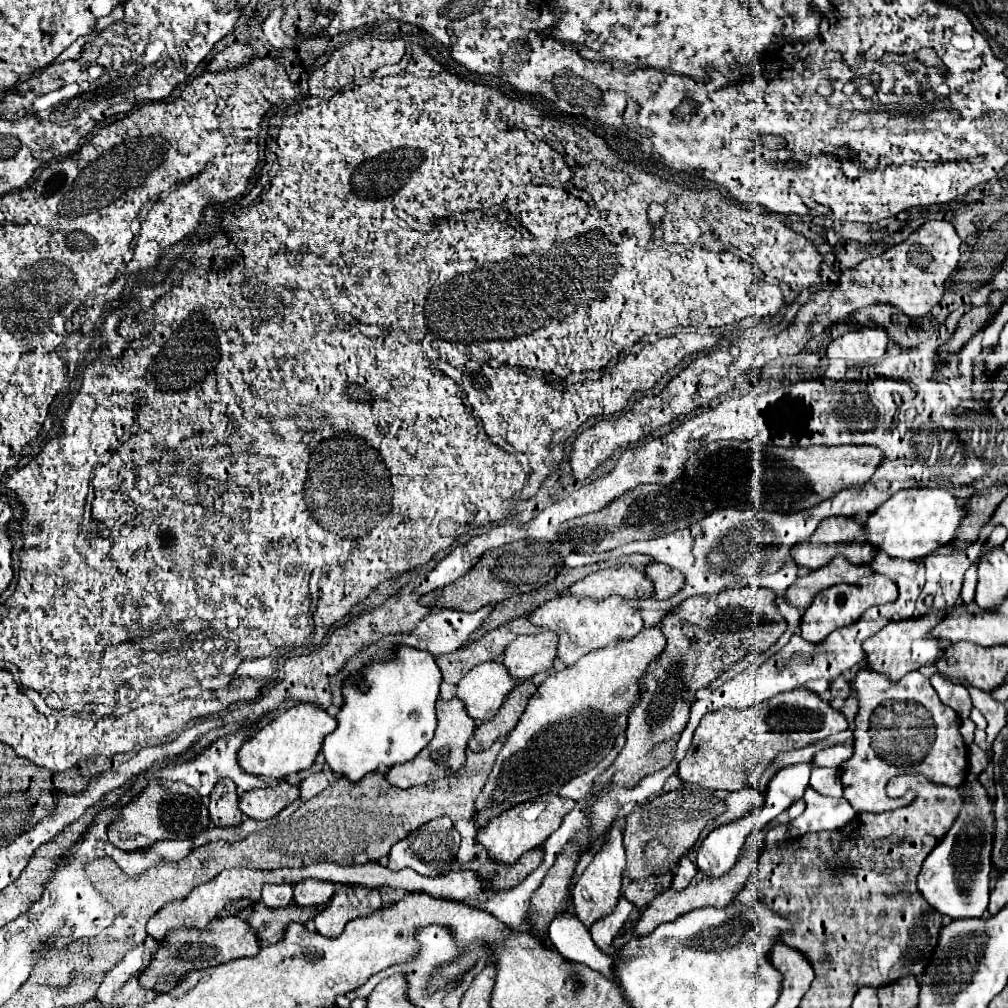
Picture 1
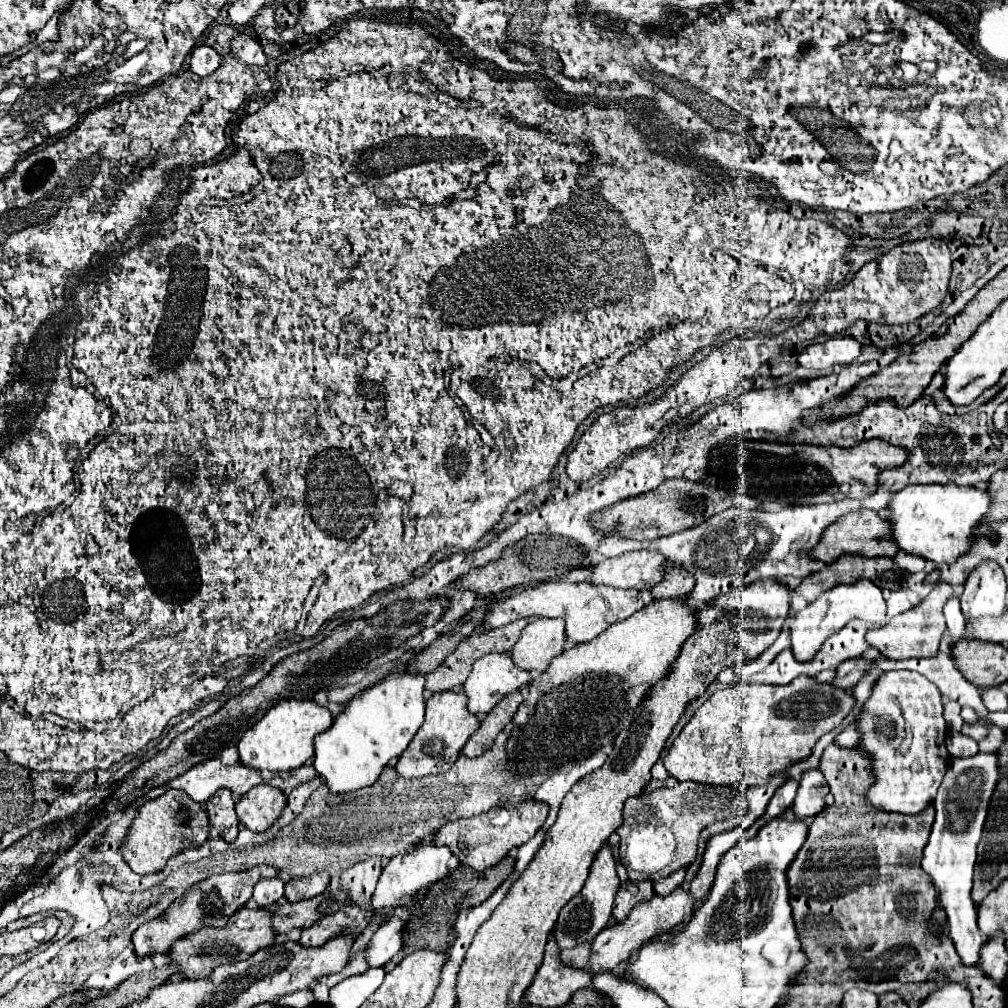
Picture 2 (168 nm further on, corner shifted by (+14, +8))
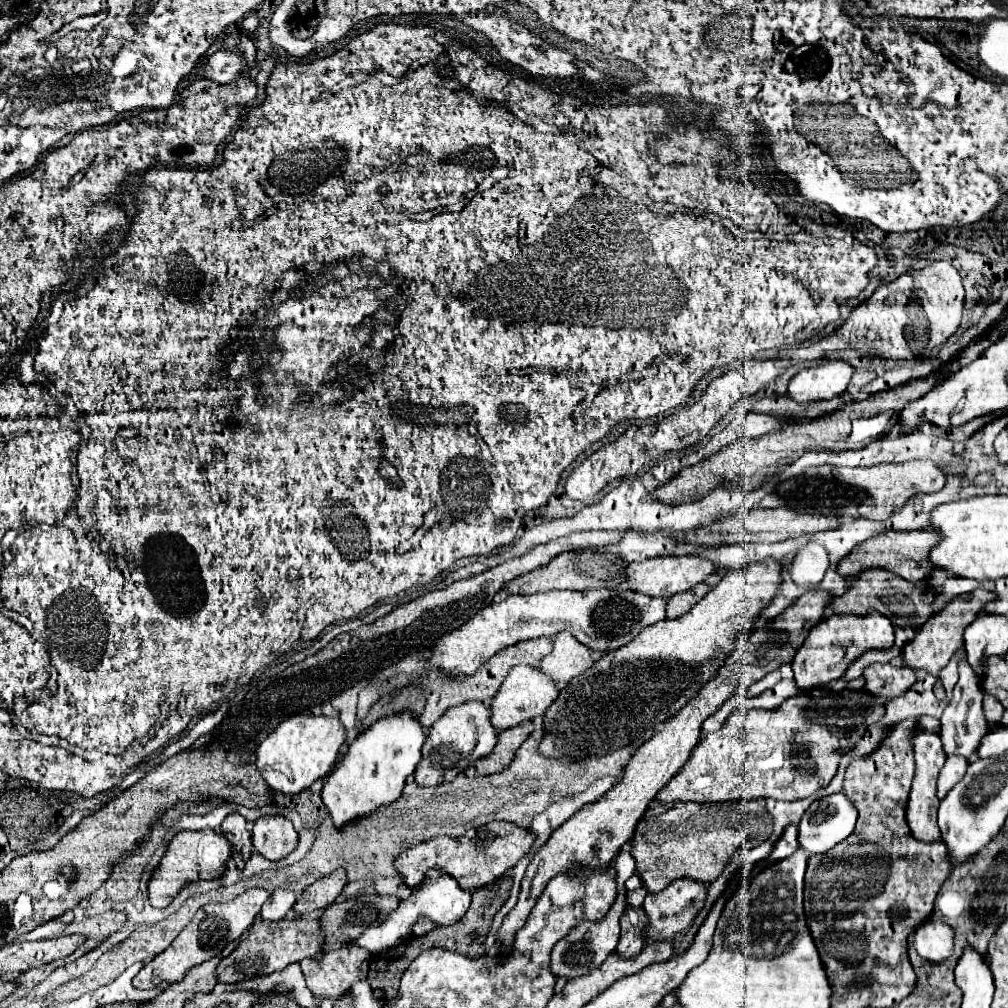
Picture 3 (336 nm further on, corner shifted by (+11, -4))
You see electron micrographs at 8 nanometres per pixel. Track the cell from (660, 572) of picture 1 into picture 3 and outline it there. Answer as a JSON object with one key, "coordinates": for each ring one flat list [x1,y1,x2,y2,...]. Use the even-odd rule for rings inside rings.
{"coordinates":[[697,584,687,592,675,594,667,600,667,618,679,618,681,614,685,614,693,604,697,604,711,588,707,584]]}

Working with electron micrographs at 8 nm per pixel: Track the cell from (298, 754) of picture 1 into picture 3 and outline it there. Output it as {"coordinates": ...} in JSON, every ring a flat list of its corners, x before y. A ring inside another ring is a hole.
{"coordinates":[[293,716,279,724,255,750,255,766,263,780,277,792,297,794,309,788,315,780,325,778,345,742,345,728,339,718,331,716]]}

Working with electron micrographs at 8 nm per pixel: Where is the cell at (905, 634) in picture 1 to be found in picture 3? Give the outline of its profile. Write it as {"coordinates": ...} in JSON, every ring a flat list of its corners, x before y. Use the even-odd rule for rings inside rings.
{"coordinates":[[977,588,971,594,961,594,961,596,955,596,951,602,947,602,947,606,943,610,939,610,937,614,933,614,919,628,919,632,915,634,915,638,909,640,909,642,905,642,905,646,901,648,901,656,903,656,905,666,909,666,911,670,931,672,933,676,939,674,947,666,947,662,951,660,951,656,959,648,963,648,963,630,965,630,965,626,969,622,973,622,973,618,977,616,977,612,983,610,983,604,987,600,993,600,993,592]]}

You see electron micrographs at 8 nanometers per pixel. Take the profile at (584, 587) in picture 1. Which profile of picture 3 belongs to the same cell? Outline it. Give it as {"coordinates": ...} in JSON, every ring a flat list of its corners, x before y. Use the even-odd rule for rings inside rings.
{"coordinates":[[655,556,639,564,629,564,625,570,625,580,627,580,627,588,633,592,649,594,653,598,669,598,677,592,685,592,693,588,713,572,715,572,715,566,697,556]]}

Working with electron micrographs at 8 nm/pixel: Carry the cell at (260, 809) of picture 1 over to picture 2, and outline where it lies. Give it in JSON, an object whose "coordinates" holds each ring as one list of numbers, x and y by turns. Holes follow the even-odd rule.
{"coordinates":[[254,786,236,804,236,814,242,826,252,832,266,832,284,812,286,796,272,786]]}

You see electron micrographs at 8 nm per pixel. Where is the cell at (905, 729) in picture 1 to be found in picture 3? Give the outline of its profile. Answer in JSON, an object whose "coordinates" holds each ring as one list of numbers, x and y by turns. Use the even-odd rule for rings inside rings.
{"coordinates":[[917,730,917,734,913,734,911,738,911,746,913,746,913,756,915,756,915,778,913,778,913,786,911,786,911,794,907,800,907,810,905,810,905,818,907,824,911,828,911,834,917,840,923,842,935,842,939,840,939,826,937,826,937,808,939,808,939,798,937,798,937,778,939,772,945,764,945,752,941,746,941,736,937,732,931,730]]}

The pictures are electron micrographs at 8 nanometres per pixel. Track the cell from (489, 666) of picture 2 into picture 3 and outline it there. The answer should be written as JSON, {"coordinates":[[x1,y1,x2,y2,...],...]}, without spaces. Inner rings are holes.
{"coordinates":[[515,666,507,672,507,678,491,698,491,706,489,706,491,724,497,732,501,732,523,720,533,720,535,716,543,716,543,710,553,702,553,698,557,698,557,688,549,676,541,674,537,668]]}

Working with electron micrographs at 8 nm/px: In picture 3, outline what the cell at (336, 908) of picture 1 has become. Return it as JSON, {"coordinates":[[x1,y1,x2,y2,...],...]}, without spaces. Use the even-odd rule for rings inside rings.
{"coordinates":[[347,942,343,944,343,948,337,948,337,950,331,950,331,948,325,948,321,952,321,958,305,958,301,960,301,970,305,974,305,980,307,980,307,988,315,994,315,996,321,996,321,998,339,998,343,992,347,992,357,980,365,978,367,972,369,972,369,950,361,948,357,942]]}

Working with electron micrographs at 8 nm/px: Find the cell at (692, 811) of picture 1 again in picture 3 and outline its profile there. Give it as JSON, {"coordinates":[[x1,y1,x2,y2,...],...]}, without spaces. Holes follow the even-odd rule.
{"coordinates":[[757,800,707,804,683,802,659,816,643,818,639,820,631,840,631,856,637,864,635,872,641,876,647,892,653,894,677,878,691,878,695,882,709,884,721,874,725,862,743,842,755,846,771,834,771,830,753,822,753,818,759,818,763,812,765,808,757,804],[751,838,759,840,751,842]]}

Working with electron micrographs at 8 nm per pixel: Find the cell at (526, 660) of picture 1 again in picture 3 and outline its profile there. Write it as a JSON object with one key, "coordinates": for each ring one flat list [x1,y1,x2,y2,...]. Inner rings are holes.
{"coordinates":[[559,632,551,640,553,640,553,650,541,660,539,670,547,674,555,682,555,686,559,688,565,686,573,676,593,666,595,660,591,656,591,650,585,648,581,642,577,642,571,634]]}

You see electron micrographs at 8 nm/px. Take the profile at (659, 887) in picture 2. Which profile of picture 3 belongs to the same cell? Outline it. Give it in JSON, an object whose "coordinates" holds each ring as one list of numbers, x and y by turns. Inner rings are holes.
{"coordinates":[[679,878,673,880,665,890,661,890,659,894,647,894,643,908,649,916,649,928,645,930,645,938,655,938,655,940,673,940,677,932,683,932,693,916,697,914,697,910,703,906,705,900,705,886,699,882,693,882,689,878]]}

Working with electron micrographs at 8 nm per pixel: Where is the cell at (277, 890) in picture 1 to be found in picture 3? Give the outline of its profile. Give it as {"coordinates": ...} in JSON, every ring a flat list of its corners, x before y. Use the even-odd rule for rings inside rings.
{"coordinates":[[275,890,269,900,263,904,261,908,261,916,265,920,281,920,285,918,285,914,293,908,293,902,297,900,297,896,291,890]]}

